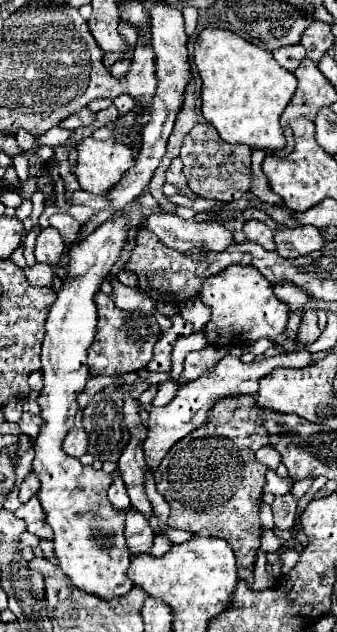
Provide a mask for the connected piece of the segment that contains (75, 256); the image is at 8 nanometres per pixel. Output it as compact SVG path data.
M121 213L101 223L87 239L69 249L69 271L63 281L63 289L57 295L57 301L49 309L45 323L45 339L41 351L43 389L37 397L43 425L39 437L33 443L33 473L41 481L39 499L47 515L47 523L55 533L53 545L59 567L75 587L85 593L99 595L101 599L113 599L125 595L131 589L131 581L127 579L131 555L125 543L123 513L115 511L107 499L107 489L113 481L111 475L105 471L95 471L93 467L83 467L79 459L63 453L61 445L65 435L73 427L73 419L79 409L77 395L83 391L89 379L87 349L97 327L97 309L93 297L115 261L121 257L121 251L127 243L127 233L129 217L127 213Z

